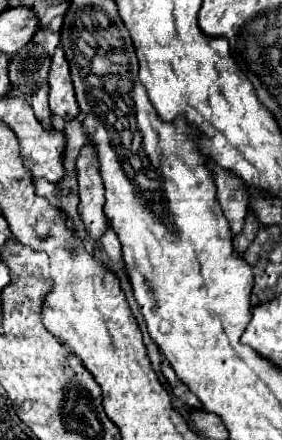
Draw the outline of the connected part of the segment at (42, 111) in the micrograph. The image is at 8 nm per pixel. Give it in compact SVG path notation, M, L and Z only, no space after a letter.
M41 87L41 91L37 91L37 95L31 97L31 107L35 111L35 117L41 119L41 125L45 129L51 129L53 123L51 123L51 111L49 111L49 103L47 103L47 91L49 87Z

